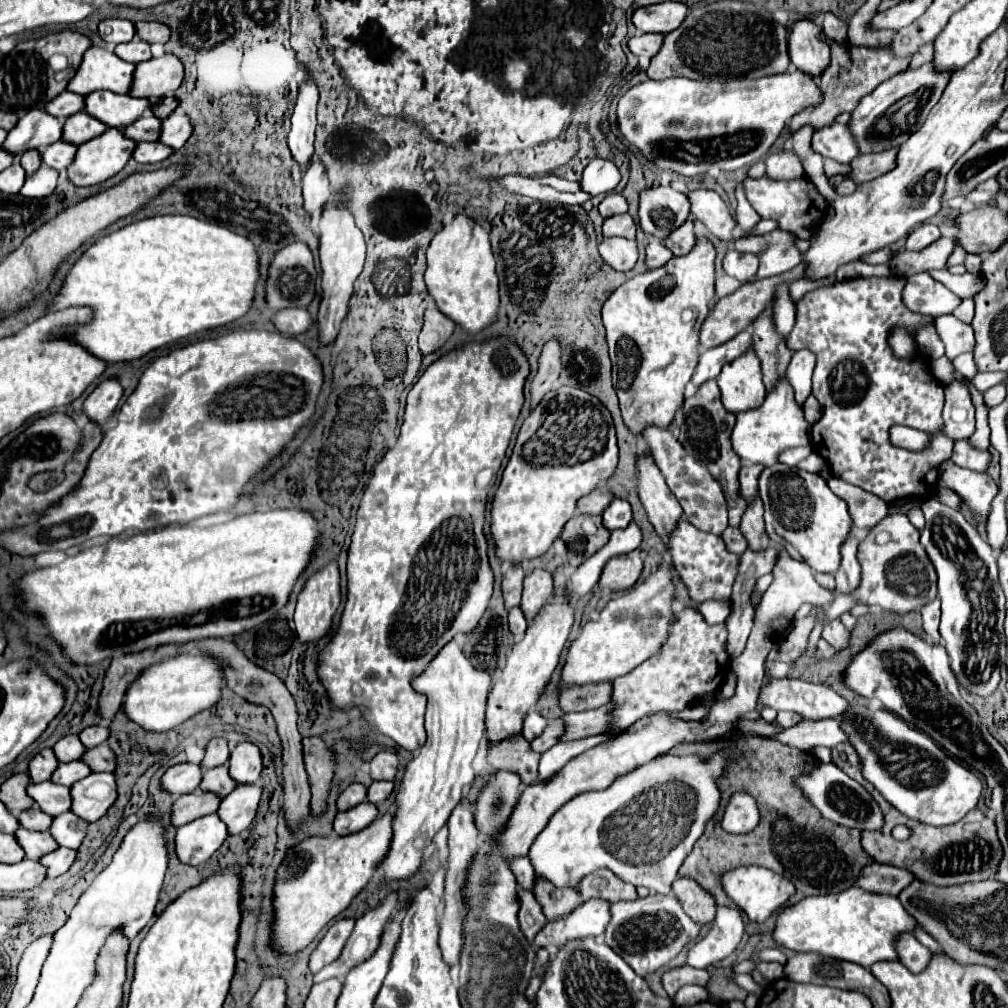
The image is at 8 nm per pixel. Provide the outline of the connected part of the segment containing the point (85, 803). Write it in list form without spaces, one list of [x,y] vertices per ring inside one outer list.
[[[93,772],[83,782],[71,786],[73,806],[71,812],[87,822],[95,822],[107,814],[107,810],[117,800],[117,782],[109,772]]]

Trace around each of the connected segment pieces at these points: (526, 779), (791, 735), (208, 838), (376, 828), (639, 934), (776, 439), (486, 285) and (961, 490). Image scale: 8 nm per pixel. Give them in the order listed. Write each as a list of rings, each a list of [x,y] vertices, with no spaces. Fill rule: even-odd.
[[[513,736],[503,740],[503,744],[495,746],[495,750],[489,752],[489,762],[497,770],[515,772],[523,784],[533,784],[537,778],[537,766],[539,766],[541,754],[533,752],[529,742],[523,736]]]
[[[805,718],[799,724],[795,724],[793,728],[787,728],[781,734],[777,734],[775,740],[779,740],[781,744],[787,744],[791,748],[809,752],[815,746],[833,748],[839,742],[845,742],[847,736],[843,734],[843,730],[839,728],[839,722],[835,718],[823,718],[823,720]]]
[[[207,814],[177,830],[177,856],[183,864],[197,866],[209,860],[209,856],[213,856],[213,852],[223,844],[225,838],[227,826],[223,826],[219,814]]]
[[[385,812],[361,832],[349,836],[307,838],[285,856],[275,882],[275,948],[285,954],[303,950],[319,930],[343,912],[373,878],[391,848],[393,812]]]
[[[649,894],[647,898],[637,898],[633,902],[611,904],[611,920],[605,928],[605,944],[615,950],[639,976],[657,972],[661,966],[669,964],[691,940],[699,934],[699,924],[695,924],[681,908],[679,900],[663,894]]]
[[[781,378],[777,382],[775,390],[771,390],[771,394],[767,394],[765,402],[757,410],[747,410],[737,416],[737,424],[733,428],[731,442],[733,442],[733,450],[739,454],[741,460],[749,460],[749,462],[761,464],[765,468],[777,464],[779,454],[783,450],[811,444],[809,424],[803,418],[801,406],[795,404],[793,388],[789,386],[789,382],[785,378]]]
[[[457,216],[449,226],[443,226],[427,248],[425,284],[435,306],[459,324],[463,332],[479,334],[489,328],[499,312],[499,288],[489,234],[465,216]]]
[[[947,460],[941,466],[938,485],[951,488],[959,494],[973,512],[977,530],[981,532],[981,536],[985,536],[985,524],[991,512],[991,502],[999,492],[993,478],[989,474],[979,474],[967,468],[959,468],[951,460]]]

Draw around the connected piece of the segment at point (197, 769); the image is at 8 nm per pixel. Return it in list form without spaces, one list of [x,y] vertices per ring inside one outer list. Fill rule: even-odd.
[[[183,762],[183,764],[171,766],[163,774],[161,784],[171,794],[189,794],[189,792],[195,792],[199,788],[201,776],[203,776],[203,768],[199,764]]]

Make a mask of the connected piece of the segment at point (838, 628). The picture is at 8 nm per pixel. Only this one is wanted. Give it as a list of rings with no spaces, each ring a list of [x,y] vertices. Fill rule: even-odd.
[[[833,620],[831,624],[827,624],[821,638],[827,640],[837,652],[841,652],[841,650],[845,650],[849,646],[849,632],[841,624],[841,620]]]

